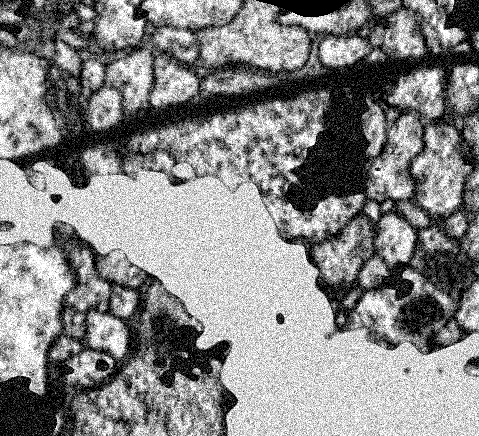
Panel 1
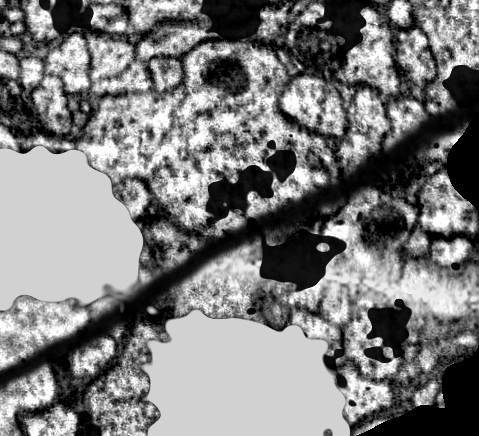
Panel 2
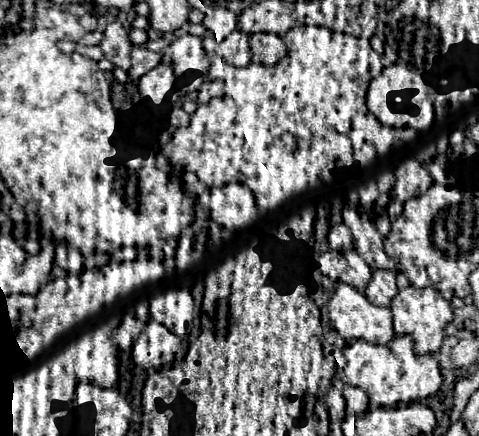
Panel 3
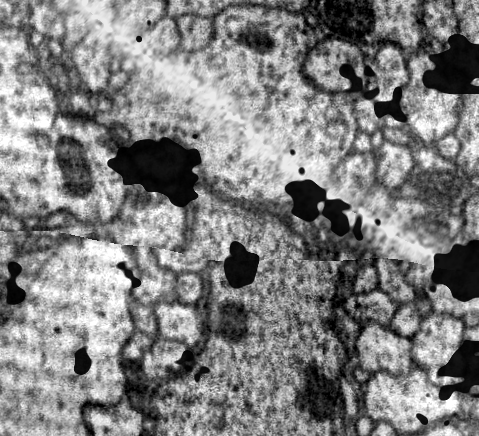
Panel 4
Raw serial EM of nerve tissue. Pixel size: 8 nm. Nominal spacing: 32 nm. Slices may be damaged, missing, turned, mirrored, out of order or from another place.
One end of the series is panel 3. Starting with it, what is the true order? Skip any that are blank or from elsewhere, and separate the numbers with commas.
3, 4, 2, 1

